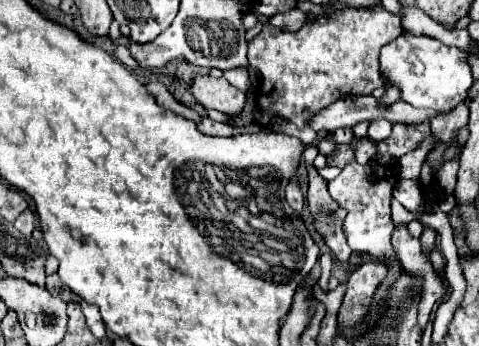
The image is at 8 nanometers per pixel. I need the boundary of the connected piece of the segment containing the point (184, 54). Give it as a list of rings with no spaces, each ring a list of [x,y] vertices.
[[[176,16],[174,22],[172,22],[172,26],[168,30],[164,30],[152,42],[138,44],[138,42],[128,40],[128,48],[130,48],[132,58],[142,68],[162,68],[164,64],[168,64],[174,58],[186,58],[192,64],[206,66],[206,56],[202,52],[194,50],[190,44],[186,44],[186,40],[184,40],[184,28],[180,32],[180,24],[178,22],[180,20]]]

